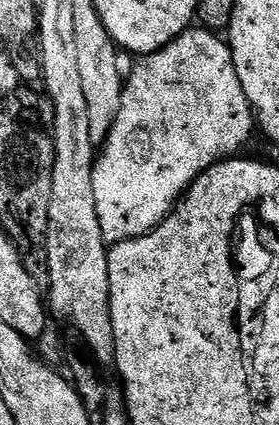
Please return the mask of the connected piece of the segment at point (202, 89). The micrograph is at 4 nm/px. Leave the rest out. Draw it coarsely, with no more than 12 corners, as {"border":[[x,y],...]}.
{"border":[[233,52],[142,55],[93,165],[109,246],[255,132]]}

